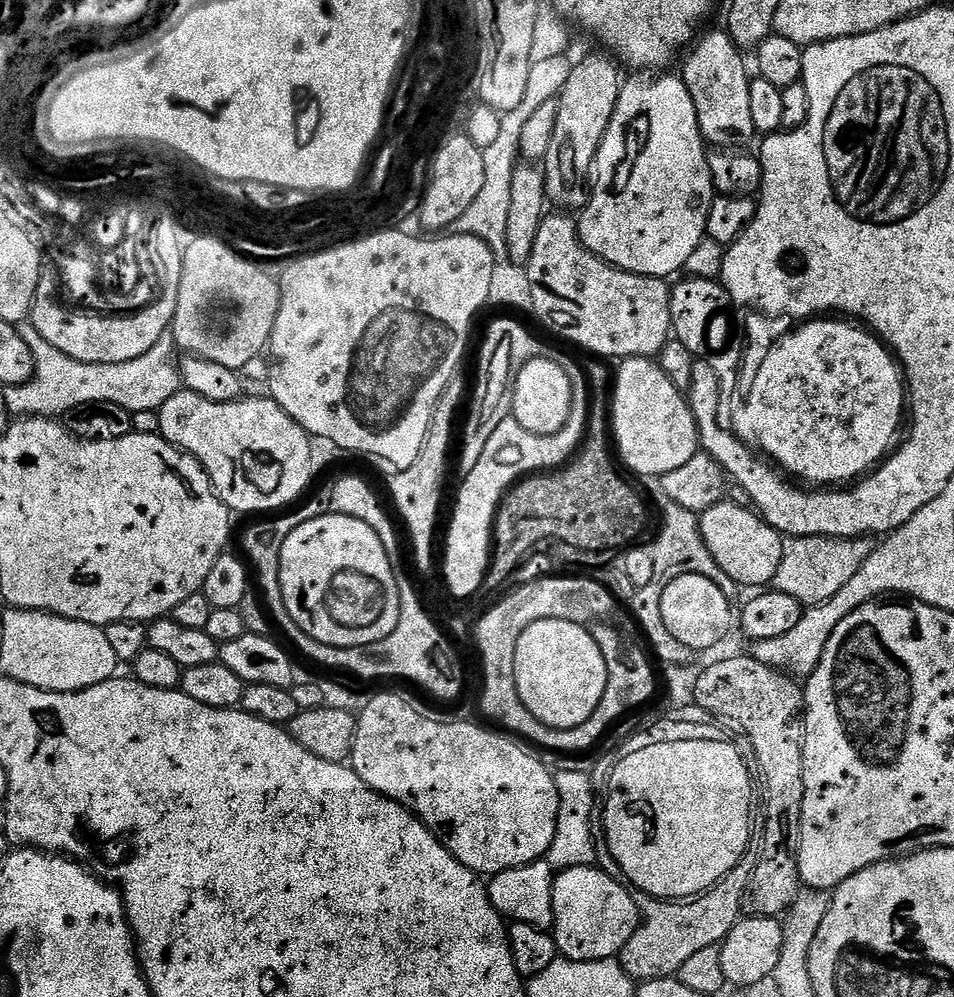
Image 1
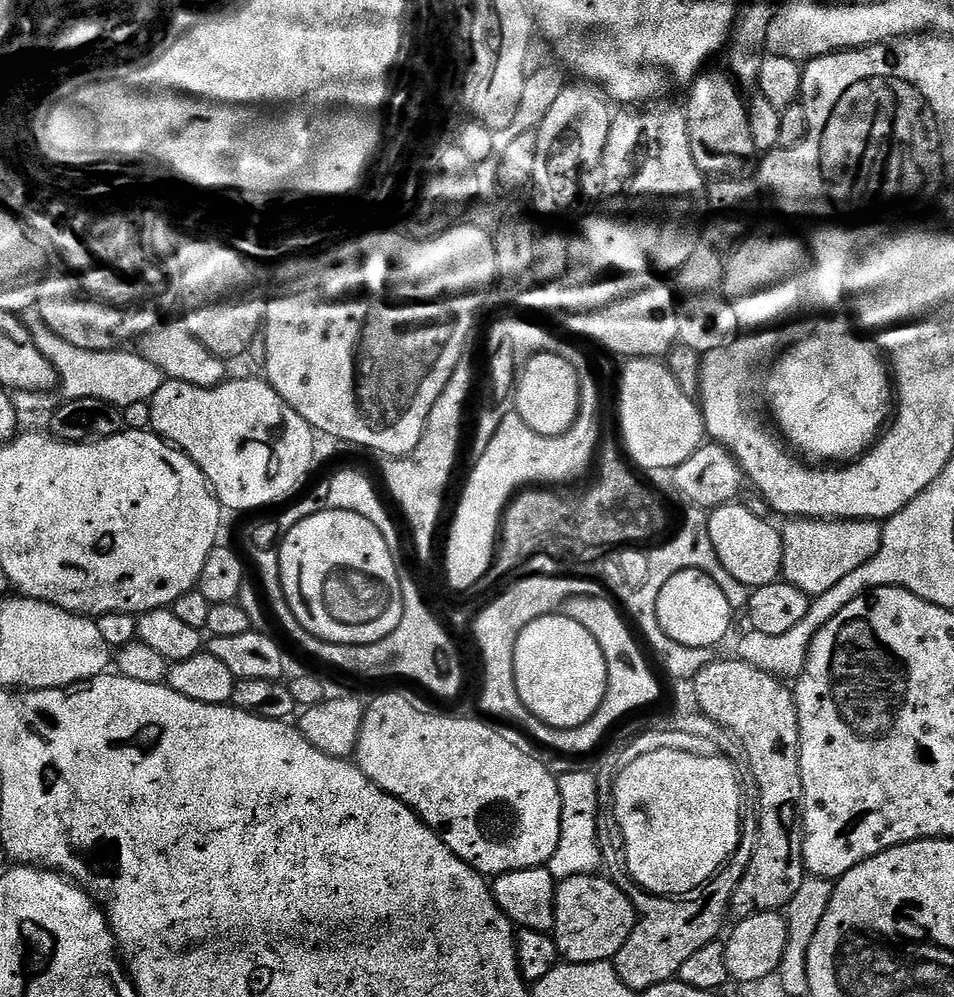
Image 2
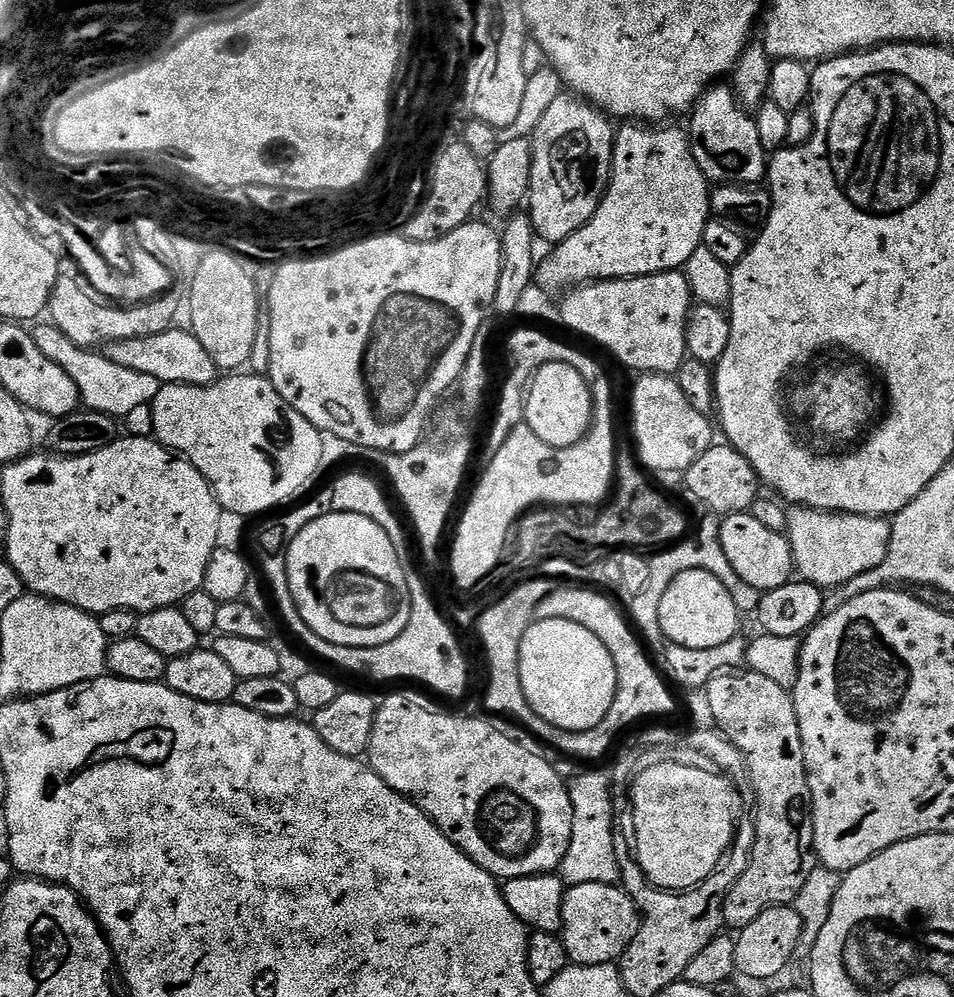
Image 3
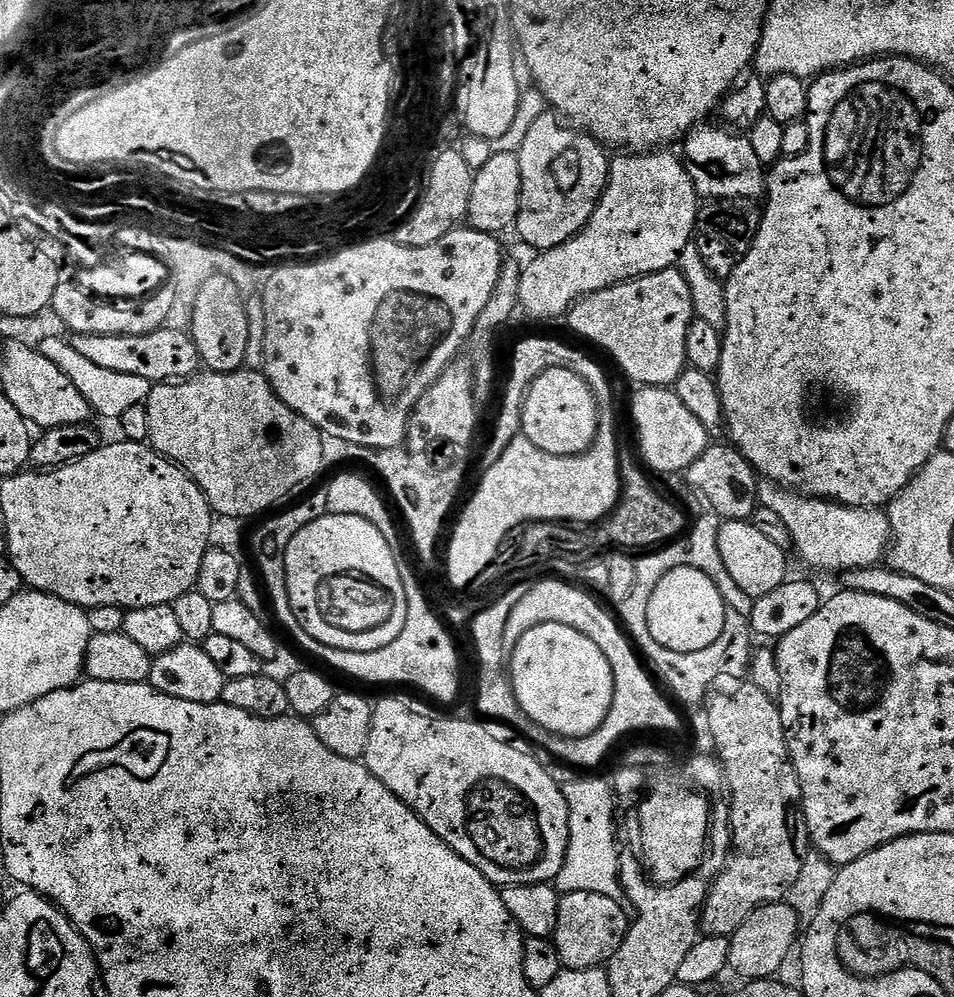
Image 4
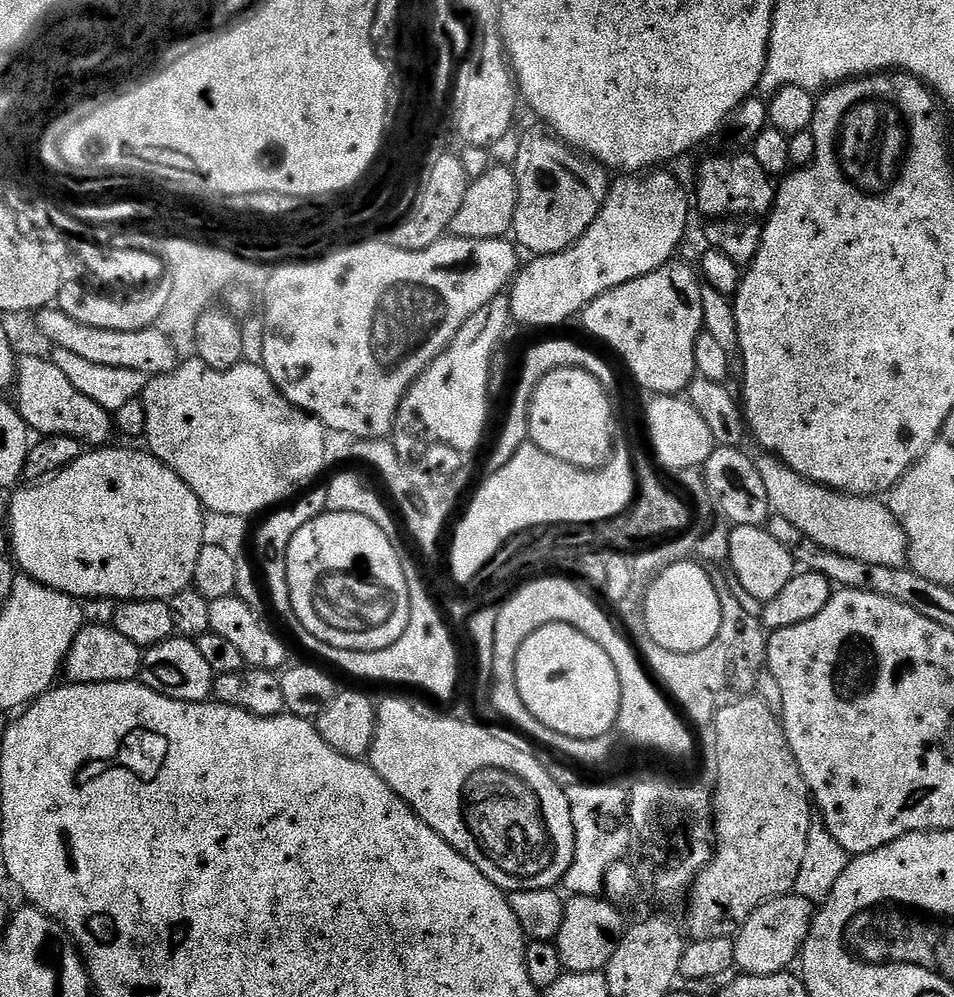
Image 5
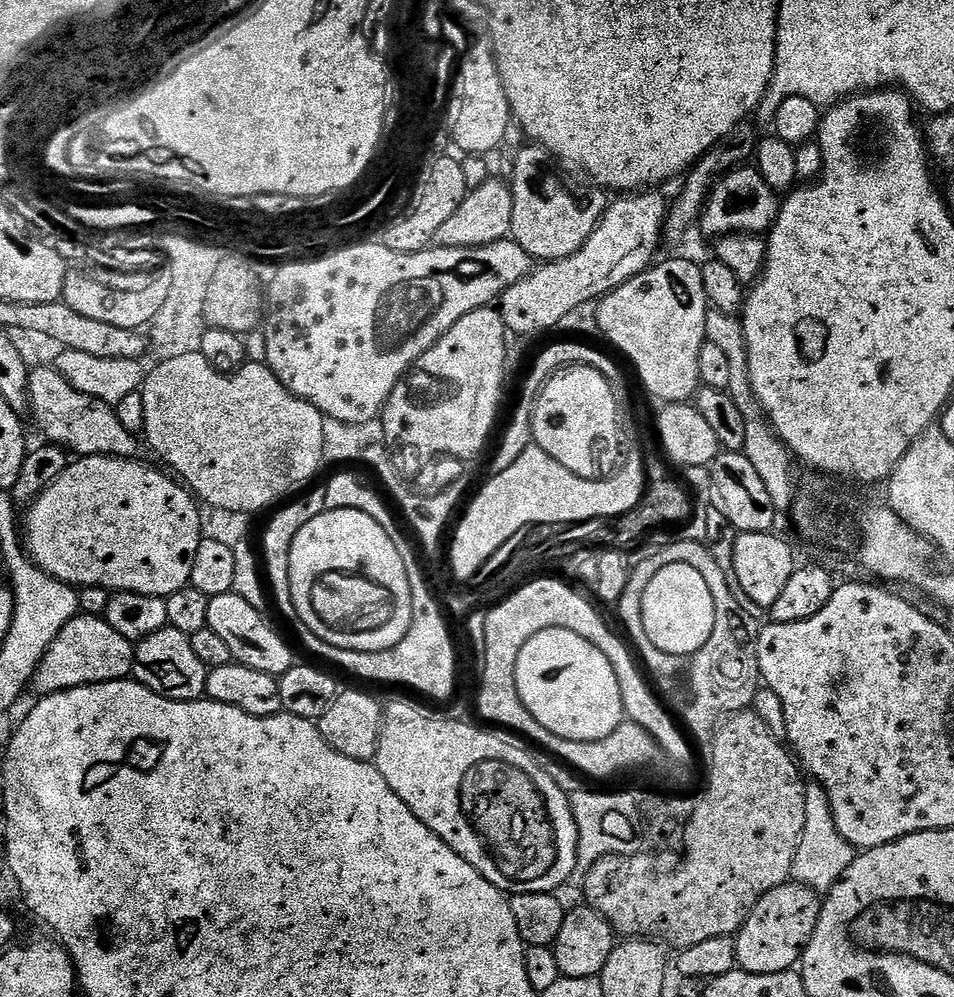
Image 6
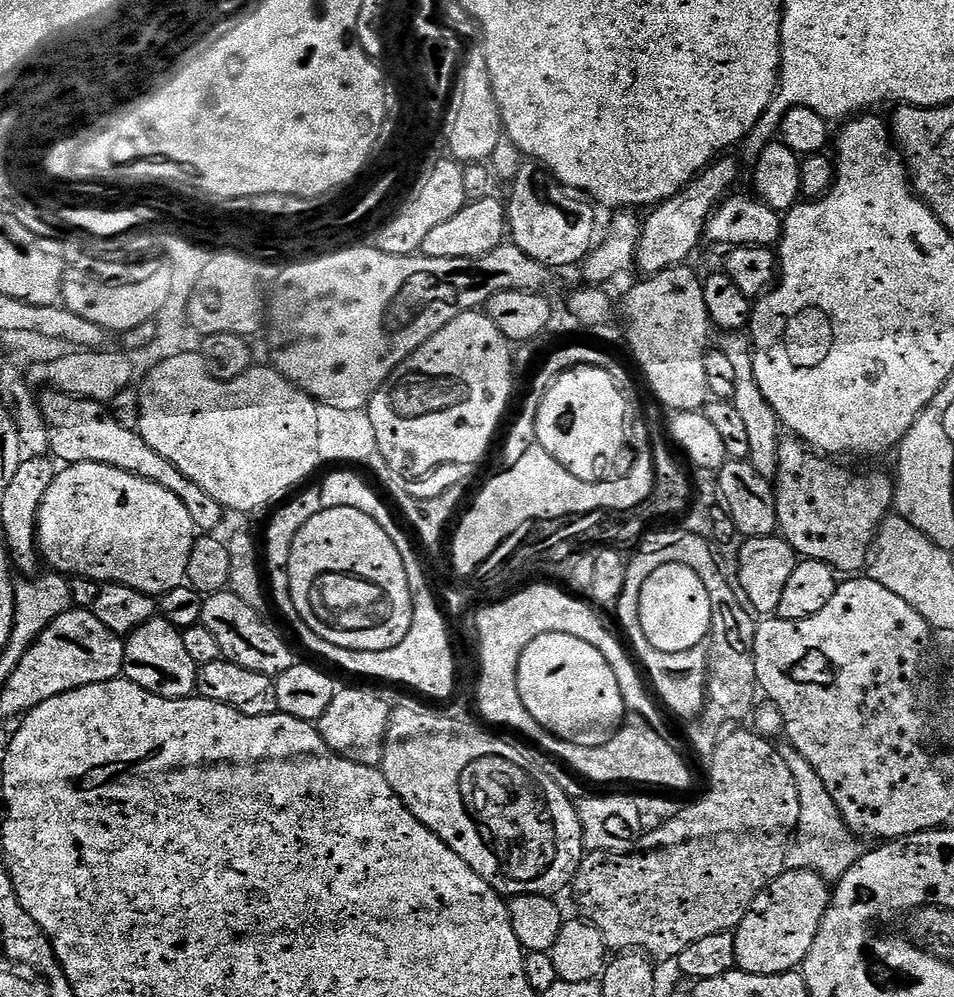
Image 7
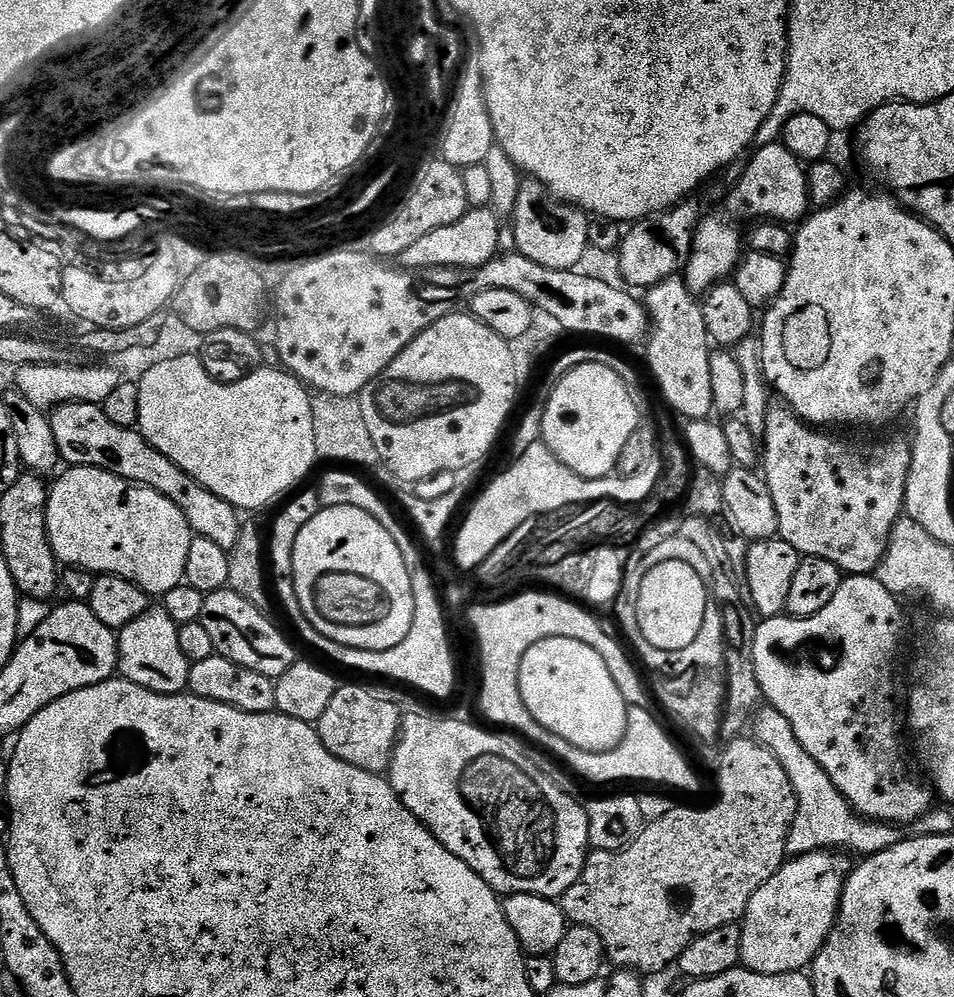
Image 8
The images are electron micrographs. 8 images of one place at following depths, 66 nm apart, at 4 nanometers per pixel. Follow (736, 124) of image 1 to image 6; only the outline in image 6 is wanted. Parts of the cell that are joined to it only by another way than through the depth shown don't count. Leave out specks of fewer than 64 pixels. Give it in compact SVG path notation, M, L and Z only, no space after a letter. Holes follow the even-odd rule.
M759 167L735 168L712 187L712 192L704 201L698 229L700 228L702 235L712 236L711 238L729 236L735 232L767 234L778 218L781 203L781 197L768 185L766 178L762 178Z

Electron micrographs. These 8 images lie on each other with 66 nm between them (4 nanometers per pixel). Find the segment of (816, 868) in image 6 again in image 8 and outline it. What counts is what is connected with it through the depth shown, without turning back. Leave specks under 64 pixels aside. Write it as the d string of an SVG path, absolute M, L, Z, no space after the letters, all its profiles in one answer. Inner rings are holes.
M761 707L755 713L754 728L755 724L755 740L770 750L778 762L782 762L782 770L786 770L786 778L790 778L790 786L794 786L796 817L786 838L786 853L789 857L825 850L843 850L845 853L857 852L857 857L863 858L890 850L890 846L900 841L902 832L899 827L882 824L879 820L867 820L850 807L834 782L830 782L830 774L826 774L826 770L822 770L822 766L818 766L818 762L814 762L806 750L802 750L802 742L794 738L794 726L790 726L790 722L786 722L786 718L782 718L776 708Z

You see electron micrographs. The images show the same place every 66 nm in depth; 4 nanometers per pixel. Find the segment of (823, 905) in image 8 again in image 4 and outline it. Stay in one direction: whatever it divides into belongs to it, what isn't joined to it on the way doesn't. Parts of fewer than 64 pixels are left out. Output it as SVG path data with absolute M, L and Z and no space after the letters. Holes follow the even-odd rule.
M786 902L764 904L756 908L742 922L742 926L730 937L730 958L728 967L732 968L741 981L767 980L775 977L783 964L789 963L798 937L802 932L802 917Z

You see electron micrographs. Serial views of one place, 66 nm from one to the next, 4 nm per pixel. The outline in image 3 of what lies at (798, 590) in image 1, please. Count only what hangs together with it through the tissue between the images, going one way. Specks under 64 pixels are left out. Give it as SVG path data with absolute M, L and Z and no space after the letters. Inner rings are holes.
M799 506L787 509L786 535L795 575L821 590L835 590L878 567L886 558L889 531L889 521L879 516L846 516Z

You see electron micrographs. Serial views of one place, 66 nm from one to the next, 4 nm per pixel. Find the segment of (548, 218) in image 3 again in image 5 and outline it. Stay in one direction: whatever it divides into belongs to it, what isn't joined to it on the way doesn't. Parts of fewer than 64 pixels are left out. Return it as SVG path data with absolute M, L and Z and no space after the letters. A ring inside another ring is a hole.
M544 132L520 136L514 163L518 206L514 210L511 235L515 243L523 251L525 248L532 252L528 254L533 257L558 254L578 242L594 218L598 218L598 210L602 210L610 187L609 169L577 154L555 135Z

